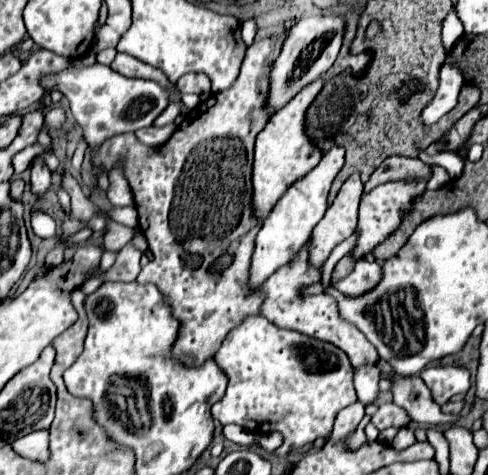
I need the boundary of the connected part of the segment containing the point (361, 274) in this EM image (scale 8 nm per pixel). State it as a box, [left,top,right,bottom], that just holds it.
[331,258,381,296]

